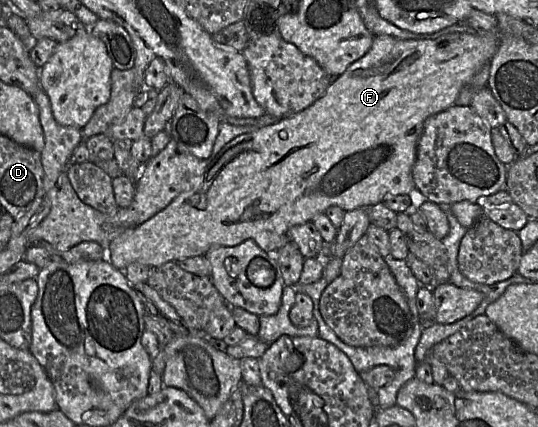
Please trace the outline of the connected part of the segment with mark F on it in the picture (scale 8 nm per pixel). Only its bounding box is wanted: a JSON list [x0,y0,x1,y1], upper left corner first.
[106,32,498,271]

